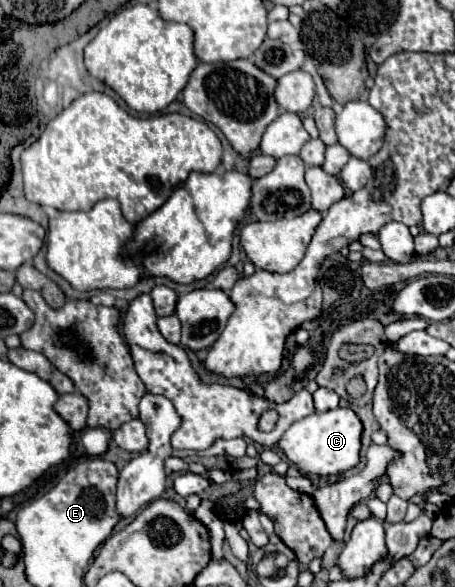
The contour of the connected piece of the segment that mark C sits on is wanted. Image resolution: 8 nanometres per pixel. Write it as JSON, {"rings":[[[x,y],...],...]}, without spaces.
{"rings":[[[335,408],[329,412],[315,412],[289,426],[279,440],[279,448],[285,456],[307,476],[335,476],[347,472],[359,464],[363,424],[351,408]]]}

